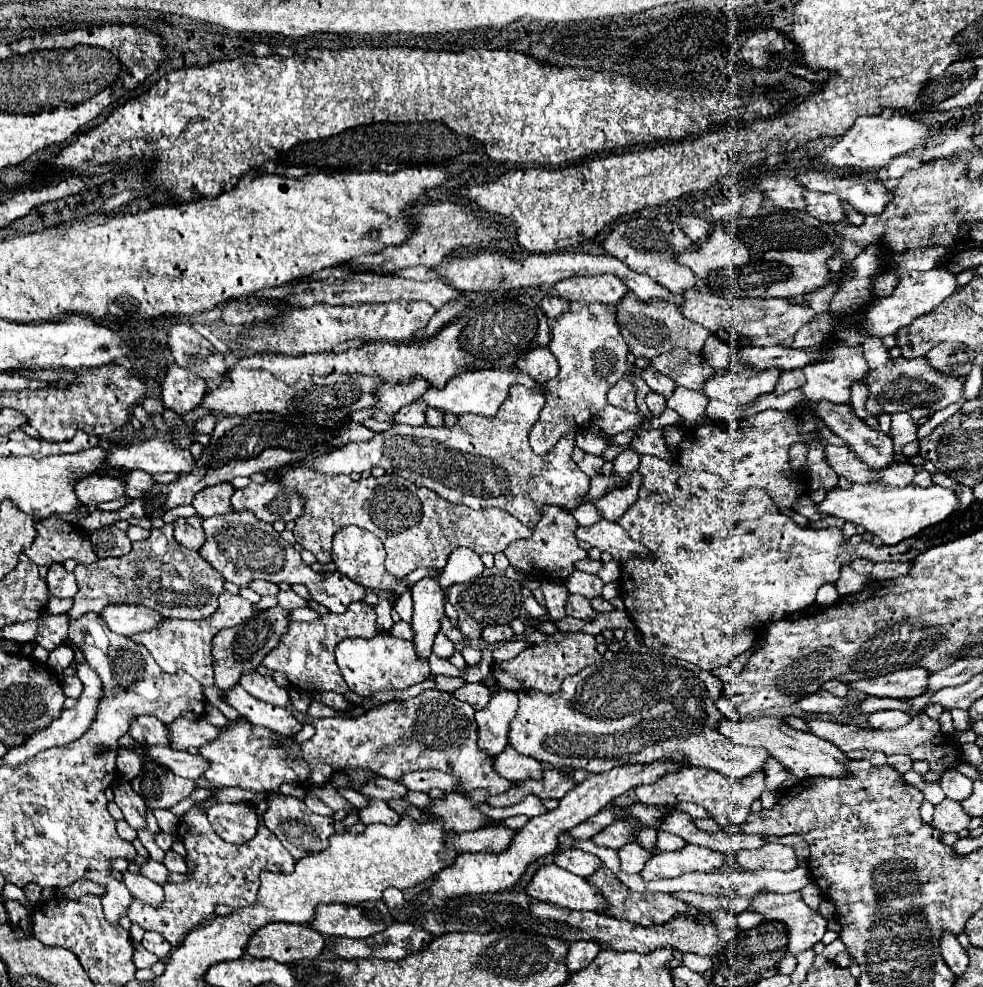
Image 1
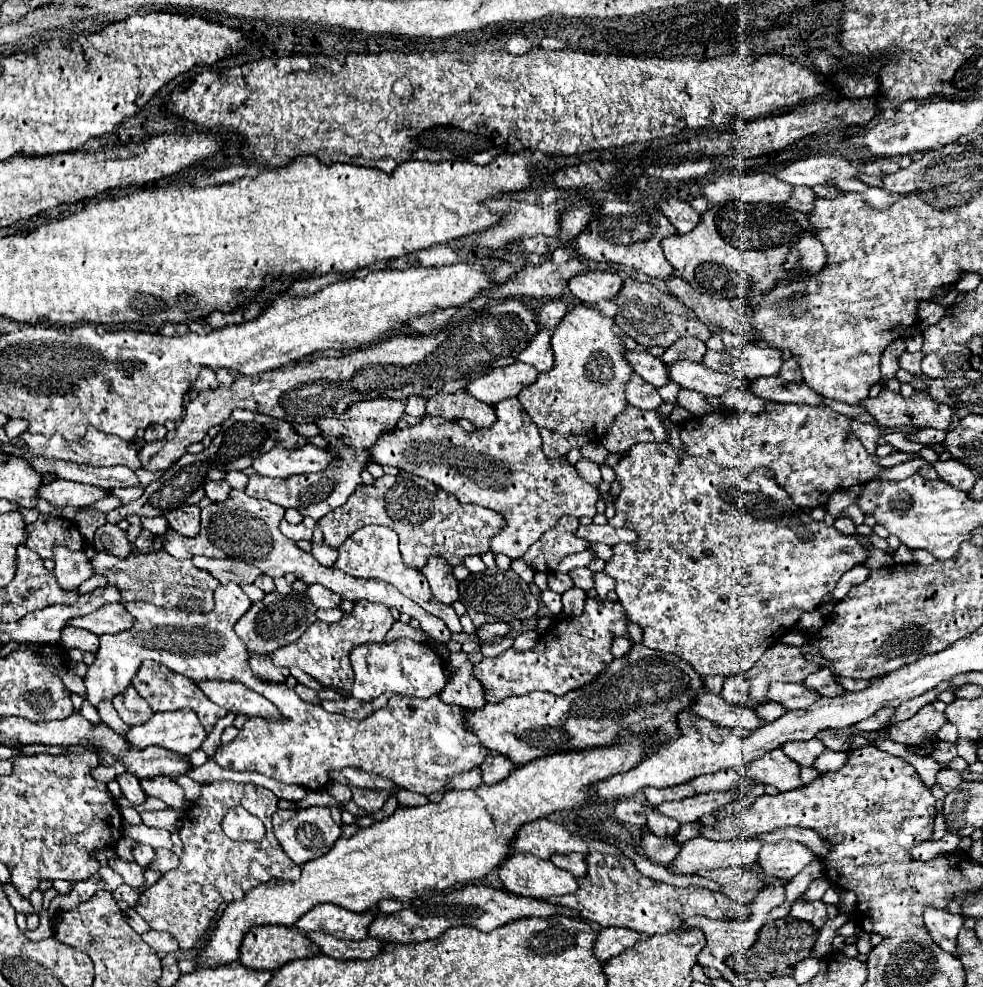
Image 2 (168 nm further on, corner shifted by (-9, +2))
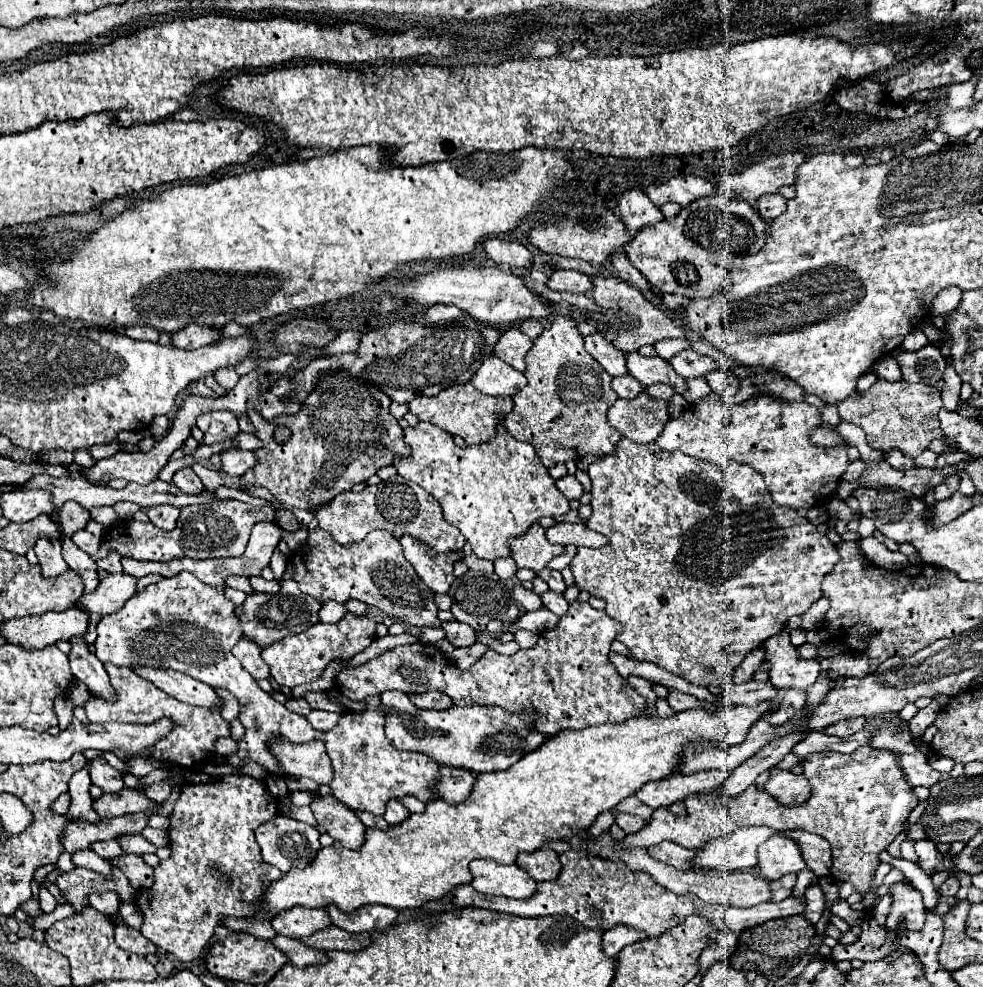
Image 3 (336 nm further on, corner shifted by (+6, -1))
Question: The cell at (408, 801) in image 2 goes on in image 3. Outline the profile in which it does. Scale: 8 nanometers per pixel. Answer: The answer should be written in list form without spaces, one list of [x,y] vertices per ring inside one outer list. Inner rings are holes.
[[[391,799],[389,803],[387,803],[387,811],[385,811],[385,821],[387,823],[391,823],[391,825],[397,825],[397,823],[403,823],[407,817],[409,817],[411,813],[409,813],[409,809],[401,803],[401,801],[397,801],[397,799]]]

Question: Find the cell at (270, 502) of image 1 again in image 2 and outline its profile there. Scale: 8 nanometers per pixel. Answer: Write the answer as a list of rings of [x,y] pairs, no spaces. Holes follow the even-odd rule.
[[[382,398],[382,400],[356,402],[344,414],[336,414],[334,418],[316,420],[322,436],[326,436],[330,440],[330,448],[340,450],[342,460],[336,462],[334,466],[330,466],[324,472],[300,474],[300,476],[292,476],[292,478],[286,478],[286,480],[252,476],[248,486],[246,486],[246,494],[254,496],[254,498],[264,498],[264,500],[280,504],[284,508],[294,508],[302,516],[310,516],[310,518],[316,518],[316,520],[322,518],[330,510],[342,506],[346,502],[346,498],[352,494],[352,490],[362,482],[360,472],[368,464],[368,454],[366,454],[364,448],[372,446],[380,434],[390,432],[394,428],[394,424],[402,418],[402,414],[404,414],[404,404],[400,400]]]

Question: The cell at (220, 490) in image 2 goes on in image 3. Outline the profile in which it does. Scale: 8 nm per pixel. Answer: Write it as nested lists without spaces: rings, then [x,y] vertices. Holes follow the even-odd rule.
[[[189,467],[179,469],[179,471],[173,475],[173,483],[175,483],[181,491],[191,493],[191,495],[203,491],[203,483],[201,483],[201,479],[199,479],[199,477],[193,473],[193,469],[189,469]]]

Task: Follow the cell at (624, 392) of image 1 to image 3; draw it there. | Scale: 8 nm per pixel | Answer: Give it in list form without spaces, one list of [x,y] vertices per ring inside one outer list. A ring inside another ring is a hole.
[[[621,375],[621,377],[613,377],[613,389],[621,399],[635,399],[643,387],[637,379],[633,379],[631,375]]]

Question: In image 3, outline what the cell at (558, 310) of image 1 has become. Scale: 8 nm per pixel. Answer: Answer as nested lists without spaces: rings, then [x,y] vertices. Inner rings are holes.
[[[525,319],[521,325],[519,325],[519,329],[527,335],[527,337],[531,337],[533,341],[543,333],[543,323],[541,321],[537,321],[537,319]]]

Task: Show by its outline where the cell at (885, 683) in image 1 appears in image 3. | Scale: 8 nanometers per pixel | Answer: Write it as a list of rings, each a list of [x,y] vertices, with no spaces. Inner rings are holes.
[[[785,629],[765,641],[765,663],[769,665],[769,683],[777,689],[807,689],[820,673],[819,659],[801,659]]]

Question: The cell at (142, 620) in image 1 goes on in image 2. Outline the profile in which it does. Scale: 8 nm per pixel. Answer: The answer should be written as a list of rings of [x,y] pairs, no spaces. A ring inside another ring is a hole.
[[[116,602],[116,604],[102,606],[94,614],[74,618],[70,622],[70,626],[86,628],[86,630],[98,634],[98,636],[102,636],[102,634],[118,634],[118,632],[124,632],[124,630],[128,630],[132,626],[132,616],[124,610],[124,604]]]

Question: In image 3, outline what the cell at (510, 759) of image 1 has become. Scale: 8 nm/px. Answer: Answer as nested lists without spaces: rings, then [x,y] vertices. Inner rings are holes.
[[[441,767],[439,769],[439,777],[433,785],[433,791],[437,795],[437,799],[449,803],[449,805],[459,805],[461,801],[465,801],[473,789],[475,783],[475,775],[463,769],[449,769],[449,767]]]

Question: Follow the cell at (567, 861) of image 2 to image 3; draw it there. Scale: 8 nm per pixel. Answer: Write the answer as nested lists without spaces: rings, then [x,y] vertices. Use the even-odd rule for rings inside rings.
[[[543,847],[537,853],[521,853],[515,861],[521,869],[525,869],[537,883],[539,881],[553,881],[559,875],[559,857],[555,851]]]

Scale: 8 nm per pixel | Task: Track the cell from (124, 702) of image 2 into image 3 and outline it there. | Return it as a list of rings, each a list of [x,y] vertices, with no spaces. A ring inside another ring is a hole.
[[[73,637],[73,641],[69,641],[69,645],[71,645],[69,661],[71,661],[73,675],[81,683],[85,683],[93,695],[107,697],[107,701],[113,701],[113,697],[117,697],[117,695],[109,683],[103,663],[89,651],[83,637]]]

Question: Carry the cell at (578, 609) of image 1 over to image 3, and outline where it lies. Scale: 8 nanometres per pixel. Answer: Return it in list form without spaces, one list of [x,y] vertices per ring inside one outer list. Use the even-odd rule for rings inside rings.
[[[545,591],[541,595],[541,601],[543,601],[543,607],[547,607],[549,611],[553,611],[559,617],[565,615],[567,609],[569,609],[569,603],[565,601],[565,597],[559,595],[559,593],[553,593],[553,591]]]

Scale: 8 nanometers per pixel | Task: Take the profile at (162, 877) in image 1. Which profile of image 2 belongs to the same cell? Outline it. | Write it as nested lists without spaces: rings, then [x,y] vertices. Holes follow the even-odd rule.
[[[138,844],[138,846],[134,848],[134,860],[136,860],[144,870],[152,864],[152,858],[154,858],[154,848],[152,848],[152,846]]]

